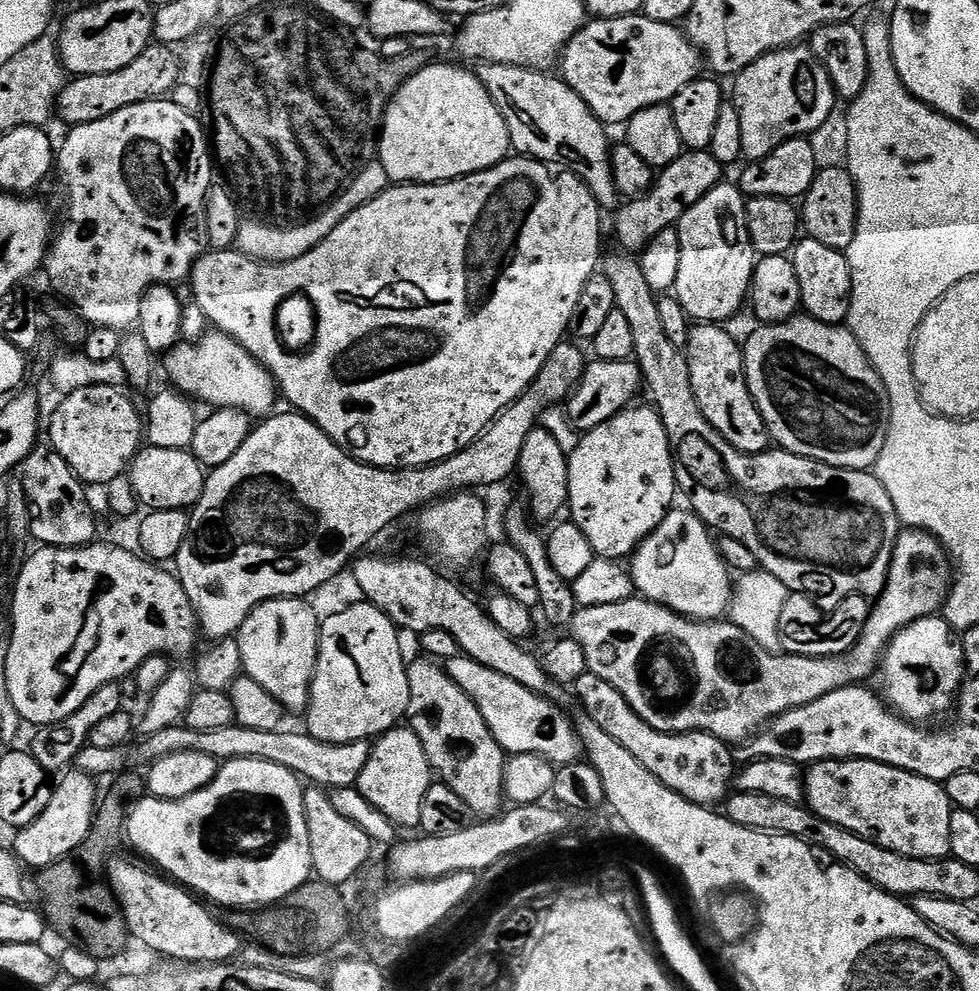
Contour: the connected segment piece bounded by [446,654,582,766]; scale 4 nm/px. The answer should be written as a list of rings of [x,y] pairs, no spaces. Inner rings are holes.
[[[463,654],[447,660],[446,667],[450,678],[454,678],[454,682],[466,690],[474,706],[478,706],[486,726],[490,726],[490,734],[494,734],[505,753],[534,754],[546,758],[553,766],[574,764],[581,759],[580,736],[571,715],[567,711],[559,712],[556,709],[559,707],[547,696],[539,696],[514,682],[514,678],[506,678],[506,674],[498,674],[498,670],[490,670],[490,666],[482,666],[482,662]]]

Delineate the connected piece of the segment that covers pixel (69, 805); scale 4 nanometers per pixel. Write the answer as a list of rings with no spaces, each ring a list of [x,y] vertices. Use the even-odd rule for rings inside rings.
[[[68,770],[55,781],[52,797],[42,814],[28,828],[19,829],[10,843],[20,863],[28,870],[48,868],[59,860],[69,859],[80,852],[83,840],[90,833],[93,816],[96,814],[96,784],[93,777],[79,770]]]

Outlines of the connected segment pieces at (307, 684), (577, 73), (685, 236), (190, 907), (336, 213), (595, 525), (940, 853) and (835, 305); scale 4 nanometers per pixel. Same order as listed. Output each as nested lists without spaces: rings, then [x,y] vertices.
[[[285,598],[259,604],[234,637],[242,658],[243,675],[254,678],[289,713],[303,713],[308,707],[320,649],[322,620],[308,602],[304,598]]]
[[[637,14],[619,16],[613,20],[589,19],[565,46],[558,68],[561,68],[559,71],[564,83],[574,89],[582,102],[586,102],[588,109],[597,116],[601,124],[624,126],[634,114],[655,104],[671,102],[689,82],[701,75],[702,57],[677,25],[659,24],[643,14]]]
[[[722,182],[717,188],[711,188],[694,206],[684,211],[678,225],[682,259],[678,265],[674,295],[692,322],[705,324],[728,322],[724,320],[730,319],[743,304],[745,307],[748,290],[752,287],[752,272],[756,268],[758,254],[750,242],[746,226],[746,197],[735,183],[728,183]]]
[[[116,860],[108,868],[109,881],[107,880],[107,883],[123,910],[129,935],[135,941],[137,939],[144,944],[148,949],[162,954],[166,956],[165,959],[174,962],[197,963],[201,966],[207,966],[233,961],[241,953],[241,937],[233,929],[229,928],[228,930],[218,923],[200,904],[202,902],[196,899],[186,888],[173,881],[161,878],[157,873],[154,874],[140,866],[134,866],[126,860]]]
[[[374,158],[360,172],[364,175],[364,180],[355,177],[349,181],[348,187],[340,193],[337,199],[327,205],[318,215],[301,225],[276,229],[273,225],[256,218],[245,219],[236,234],[235,247],[244,255],[266,264],[285,264],[302,258],[302,254],[314,250],[314,246],[322,243],[330,234],[330,230],[334,230],[334,226],[341,224],[355,208],[361,208],[367,200],[378,198],[378,194],[382,194],[390,186],[386,170],[380,165],[379,159]]]
[[[629,406],[614,418],[602,422],[594,430],[580,436],[578,446],[568,458],[567,511],[572,511],[571,523],[582,530],[586,542],[599,559],[623,561],[664,521],[678,496],[676,471],[672,465],[672,447],[655,407]]]
[[[866,759],[823,760],[811,765],[804,777],[805,803],[824,821],[842,826],[854,835],[904,857],[940,860],[950,854],[950,818],[954,809],[939,781]]]
[[[800,238],[790,253],[790,259],[794,274],[798,276],[801,309],[823,324],[843,325],[848,319],[852,297],[852,279],[847,255],[830,246],[822,246],[822,242],[817,240]]]

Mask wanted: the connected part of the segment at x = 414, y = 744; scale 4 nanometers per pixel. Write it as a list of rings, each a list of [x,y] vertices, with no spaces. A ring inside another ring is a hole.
[[[397,726],[383,733],[371,745],[366,766],[362,766],[362,774],[356,779],[354,787],[374,810],[384,814],[397,829],[413,828],[416,830],[422,822],[422,801],[426,799],[426,790],[430,790],[432,783],[434,783],[434,773],[418,734],[414,734],[407,726]]]

